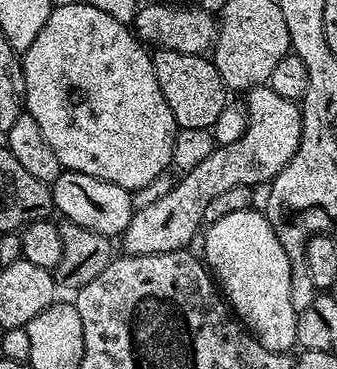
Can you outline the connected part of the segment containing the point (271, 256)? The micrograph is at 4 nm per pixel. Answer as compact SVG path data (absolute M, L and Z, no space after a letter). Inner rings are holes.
M253 207L244 210L236 210L236 214L227 214L212 222L205 229L206 241L202 248L206 251L204 263L212 273L223 297L228 301L233 315L244 325L247 332L264 346L273 352L289 353L298 343L296 338L296 326L298 314L292 310L292 298L290 296L290 267L288 266L288 254L284 254L284 246L280 246L280 238L276 238L276 230L268 222L268 218L261 211Z

